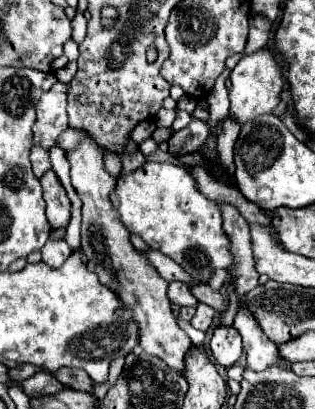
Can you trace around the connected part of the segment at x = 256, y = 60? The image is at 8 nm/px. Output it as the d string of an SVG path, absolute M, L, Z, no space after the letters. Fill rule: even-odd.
M264 48L264 50L258 50L254 54L250 54L250 56L240 58L240 62L236 64L236 68L230 74L230 80L232 80L232 88L228 90L230 116L240 126L250 122L250 118L270 114L280 102L280 92L282 92L284 80L282 80L278 62L274 60L274 54L270 52L270 48Z

